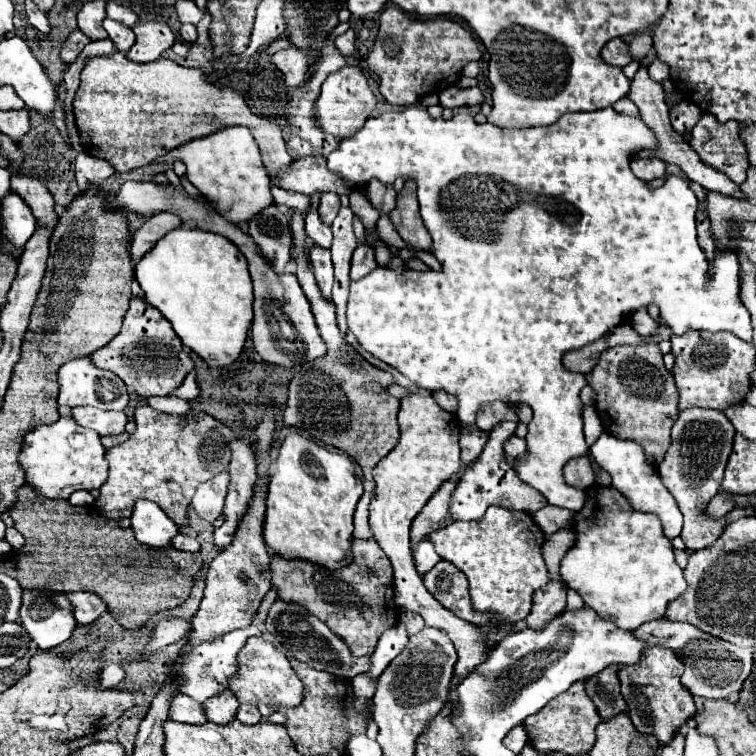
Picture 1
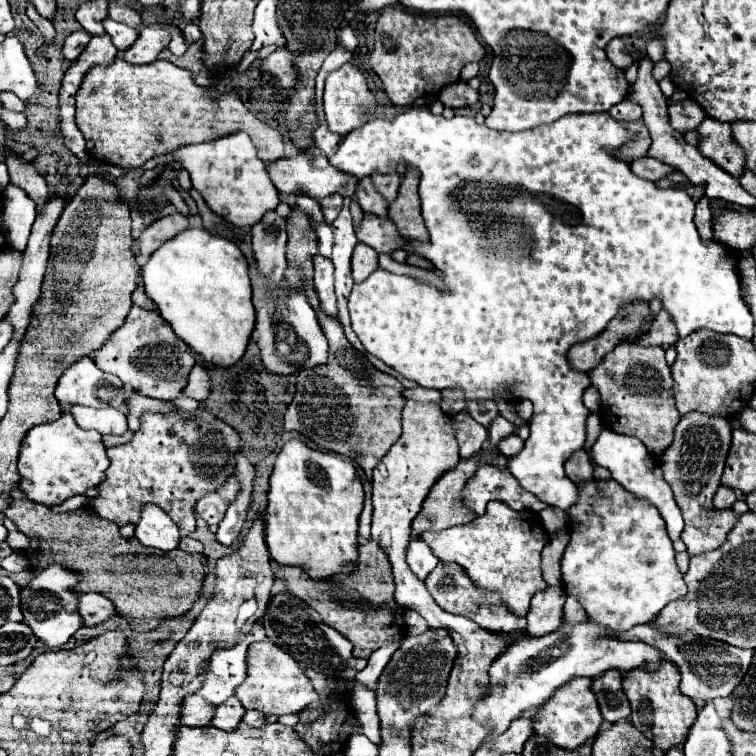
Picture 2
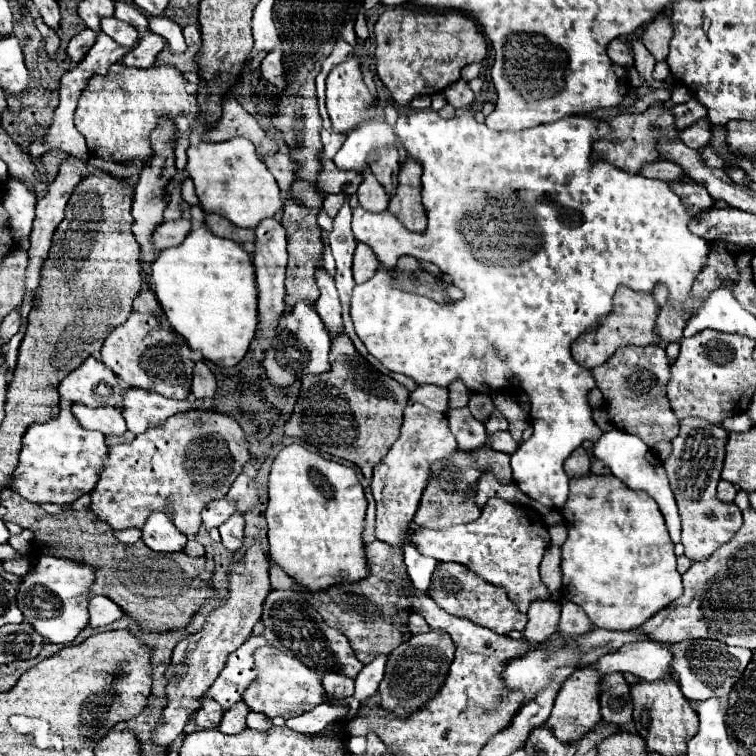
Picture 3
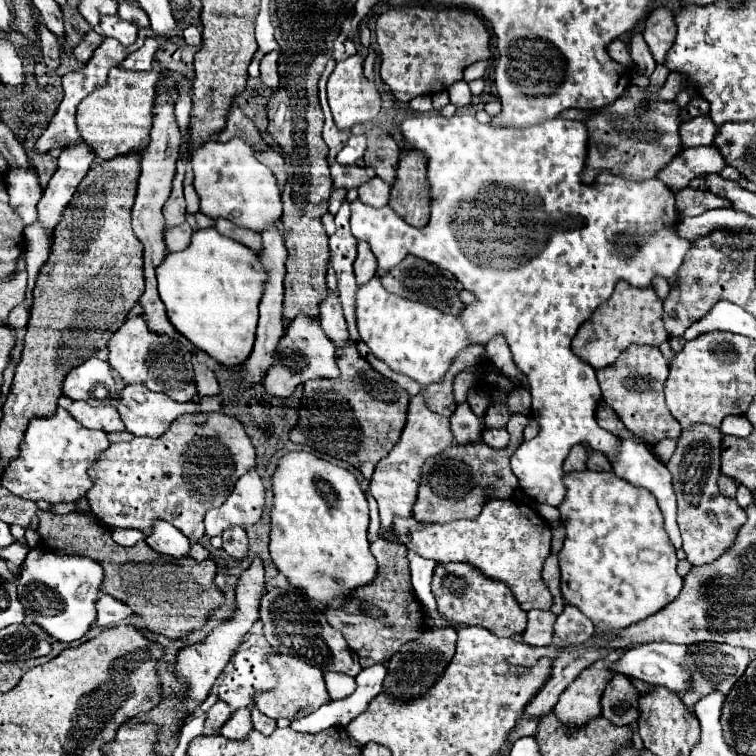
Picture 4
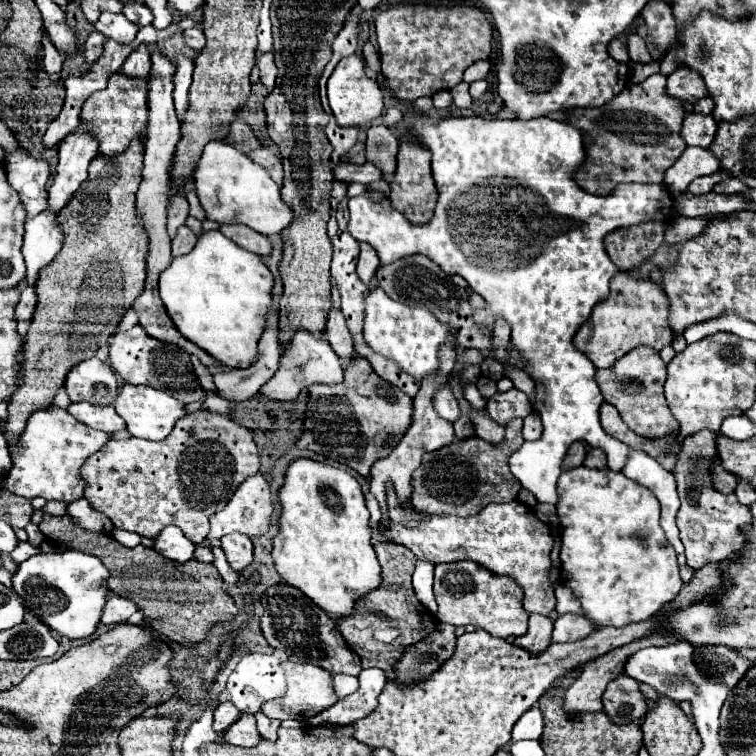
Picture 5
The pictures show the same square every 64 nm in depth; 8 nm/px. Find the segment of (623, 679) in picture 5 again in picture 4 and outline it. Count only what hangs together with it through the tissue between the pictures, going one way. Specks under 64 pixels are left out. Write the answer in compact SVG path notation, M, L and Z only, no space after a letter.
M614 674L602 694L602 716L616 726L628 726L638 720L638 690L632 686L628 676Z

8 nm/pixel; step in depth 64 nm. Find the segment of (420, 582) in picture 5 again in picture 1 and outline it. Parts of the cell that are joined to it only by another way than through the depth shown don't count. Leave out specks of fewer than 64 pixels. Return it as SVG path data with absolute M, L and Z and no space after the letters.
M430 540L418 542L418 546L414 546L412 554L414 554L414 566L420 574L426 574L428 570L432 570L432 566L438 564L438 560L440 560L440 556L434 552L434 546Z

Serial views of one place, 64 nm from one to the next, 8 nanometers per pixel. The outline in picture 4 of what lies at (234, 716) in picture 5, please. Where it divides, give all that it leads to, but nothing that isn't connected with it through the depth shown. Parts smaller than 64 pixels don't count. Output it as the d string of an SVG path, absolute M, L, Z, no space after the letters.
M216 702L214 706L212 706L212 710L210 710L210 714L208 714L208 718L206 718L206 734L216 734L224 724L226 724L226 720L230 718L230 714L228 714L228 710L226 710L226 702Z

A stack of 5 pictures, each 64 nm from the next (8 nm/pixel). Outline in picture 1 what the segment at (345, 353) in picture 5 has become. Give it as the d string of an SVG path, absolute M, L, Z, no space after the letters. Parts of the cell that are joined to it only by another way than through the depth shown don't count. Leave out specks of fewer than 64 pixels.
M320 246L310 248L310 264L314 270L314 278L318 288L326 300L332 300L332 284L334 284L334 268L330 260L330 252Z

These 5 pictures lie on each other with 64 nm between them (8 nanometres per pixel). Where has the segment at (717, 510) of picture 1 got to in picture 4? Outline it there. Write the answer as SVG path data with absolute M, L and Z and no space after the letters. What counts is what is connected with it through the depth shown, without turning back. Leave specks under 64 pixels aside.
M720 474L720 478L718 478L718 488L720 488L720 494L724 494L724 496L734 496L736 494L736 488L738 488L738 484L732 480L732 478L726 478L724 474Z

